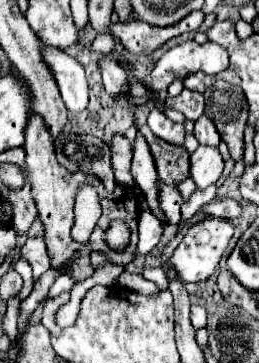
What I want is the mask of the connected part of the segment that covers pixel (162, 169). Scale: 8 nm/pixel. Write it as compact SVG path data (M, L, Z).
M139 126L139 132L149 144L151 156L155 160L157 176L163 182L177 186L179 182L189 178L189 152L183 146L173 146L167 144L165 140L159 140L157 136L153 136L149 126Z

